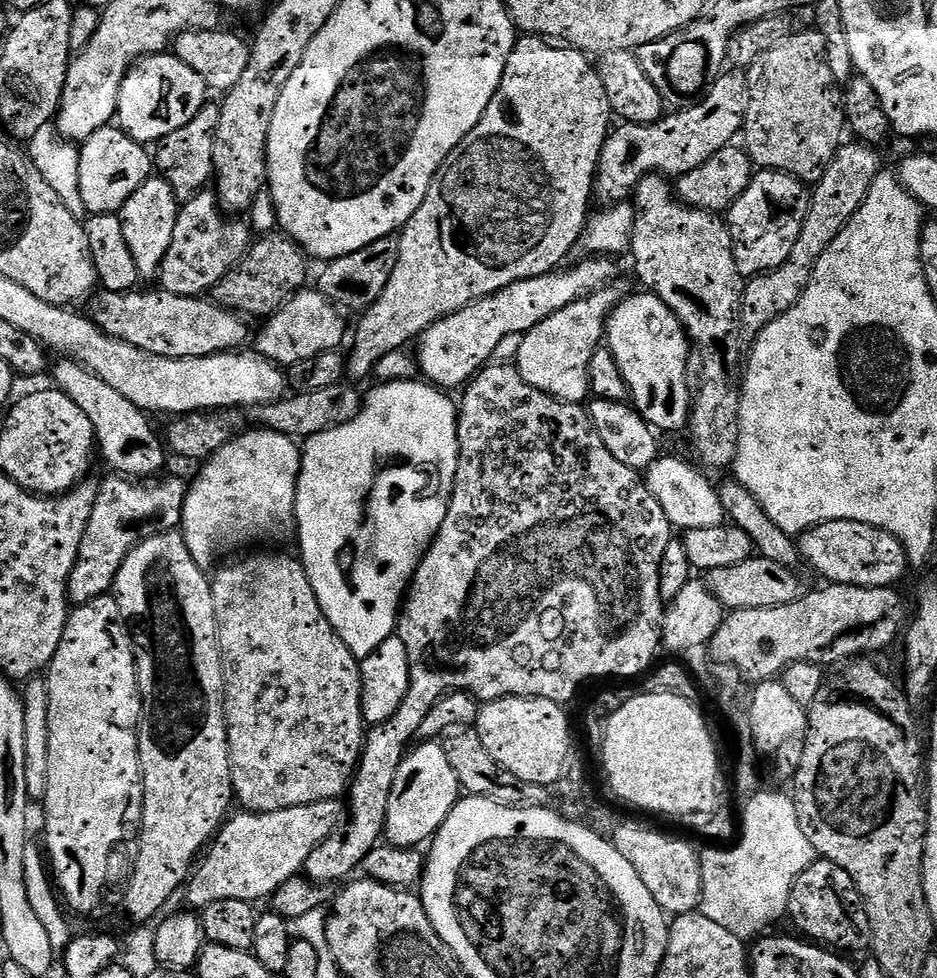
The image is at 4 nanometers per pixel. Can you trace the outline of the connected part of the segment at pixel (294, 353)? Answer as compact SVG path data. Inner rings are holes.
M301 290L290 297L277 312L263 321L264 329L255 333L255 351L267 360L281 366L305 364L310 358L323 352L335 352L344 340L344 320L341 309L327 300L319 290Z

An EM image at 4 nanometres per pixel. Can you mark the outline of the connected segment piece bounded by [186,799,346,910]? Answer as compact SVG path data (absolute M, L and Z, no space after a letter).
M335 799L313 804L293 804L290 808L273 812L244 810L239 814L241 816L233 815L216 833L206 855L199 861L198 867L187 881L186 893L188 892L188 900L193 904L189 905L193 909L199 910L210 906L210 902L223 902L225 898L238 898L249 902L267 901L287 880L299 877L303 873L304 863L310 858L310 854L314 854L317 846L341 827L346 816L346 808L339 799Z

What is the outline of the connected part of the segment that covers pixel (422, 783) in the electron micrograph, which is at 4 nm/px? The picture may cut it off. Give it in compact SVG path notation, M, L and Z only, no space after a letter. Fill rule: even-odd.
M417 743L398 766L396 777L390 781L390 791L386 799L388 809L384 836L387 843L393 848L419 849L427 845L446 822L446 818L450 818L454 806L462 799L458 774L454 774L454 766L446 756L443 743Z

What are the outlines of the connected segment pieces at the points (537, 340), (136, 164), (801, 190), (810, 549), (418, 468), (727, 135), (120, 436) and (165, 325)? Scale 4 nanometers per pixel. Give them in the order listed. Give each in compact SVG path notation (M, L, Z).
M609 286L538 322L538 326L525 333L525 341L514 361L522 378L530 386L542 390L555 400L561 400L563 404L583 405L590 396L588 367L596 349L601 347L605 339L606 325L621 300L622 295L616 286Z
M119 126L98 130L89 140L79 145L81 162L78 164L78 181L82 202L88 214L97 216L107 212L119 213L124 203L153 175L154 160L149 149L139 144Z
M773 168L757 171L748 189L726 212L726 223L732 229L732 249L741 276L751 278L772 272L790 258L798 234L806 222L809 189L804 181Z
M835 520L822 522L800 533L798 547L801 561L825 576L825 581L867 588L891 588L899 585L904 571L909 571L908 555L894 534L862 522Z
M420 378L408 380L390 380L387 382L377 383L376 386L377 388L374 389L369 396L367 393L366 403L363 405L363 407L361 407L360 412L354 419L352 419L350 422L346 422L342 426L338 426L337 428L331 428L325 432L319 432L318 434L307 437L307 439L303 441L302 451L300 453L300 477L298 478L298 486L296 487L296 532L298 533L298 537L300 536L301 552L299 552L299 555L304 561L304 569L306 569L308 572L310 582L314 586L314 594L318 598L318 602L322 606L322 610L330 622L330 626L334 626L334 630L342 638L342 642L346 642L346 646L350 646L350 650L357 658L363 658L369 656L370 654L374 654L374 650L378 650L378 646L382 646L382 642L386 642L386 638L390 638L397 631L398 617L400 614L400 609L406 599L408 586L412 583L412 578L416 575L418 566L422 562L422 558L428 552L428 548L435 542L438 530L446 518L446 514L448 513L448 502L452 498L452 491L456 485L456 475L460 469L460 443L458 442L457 420L458 404L455 399L452 401L451 398L448 397L451 395L445 394L439 387L433 386L431 383L425 382Z
M728 70L716 77L702 98L695 101L693 108L685 112L665 115L657 124L621 123L609 135L600 155L600 164L596 168L594 196L600 202L624 202L633 195L641 178L653 174L663 174L669 178L679 178L690 170L698 170L702 162L714 158L718 150L731 145L741 135L744 126L744 115L748 113L748 78L743 71Z
M60 358L55 361L50 376L56 379L55 387L66 393L72 401L90 418L96 431L98 452L104 455L106 463L113 473L129 478L156 478L165 471L164 452L166 444L158 433L152 429L149 413L144 412L130 398L122 398L114 386L102 382L98 374L83 368L76 360Z
M104 290L93 295L90 300L90 319L106 334L130 342L130 346L138 346L144 352L175 360L213 356L239 349L247 345L244 344L247 340L249 343L249 321L241 313L231 311L211 298L175 296L163 290L140 291Z

